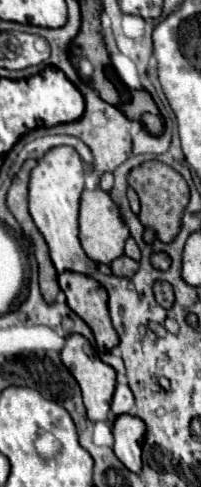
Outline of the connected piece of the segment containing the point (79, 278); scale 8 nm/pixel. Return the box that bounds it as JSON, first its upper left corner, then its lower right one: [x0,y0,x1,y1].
[59,272,119,352]

